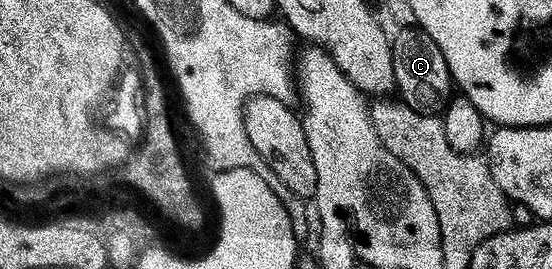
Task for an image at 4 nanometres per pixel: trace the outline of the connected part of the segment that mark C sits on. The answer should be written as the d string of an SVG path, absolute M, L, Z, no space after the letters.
M408 26L392 36L395 91L397 95L401 94L399 99L404 106L420 115L437 115L445 110L454 94L453 74L443 57L443 49L439 49L421 27Z

